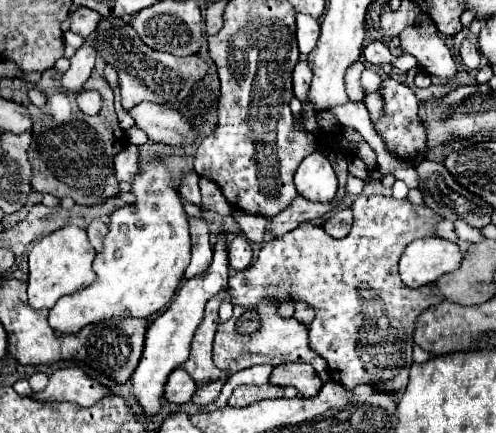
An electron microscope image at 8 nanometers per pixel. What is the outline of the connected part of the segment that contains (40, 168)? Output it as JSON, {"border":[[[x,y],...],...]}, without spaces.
{"border":[[[54,69],[44,71],[42,73],[42,93],[46,95],[46,105],[40,109],[40,141],[38,145],[30,145],[28,149],[28,161],[32,163],[32,189],[38,193],[50,193],[58,199],[64,197],[72,197],[76,203],[82,205],[92,205],[100,199],[108,199],[118,195],[118,179],[114,177],[114,155],[124,147],[124,139],[126,133],[118,127],[118,119],[116,119],[116,111],[114,111],[114,93],[110,89],[110,85],[106,83],[106,79],[102,79],[98,75],[98,71],[94,71],[90,75],[90,79],[86,81],[84,89],[94,89],[102,95],[102,109],[98,115],[88,117],[84,115],[78,105],[76,105],[76,95],[74,93],[64,93],[58,85],[60,73],[56,73]]]}

